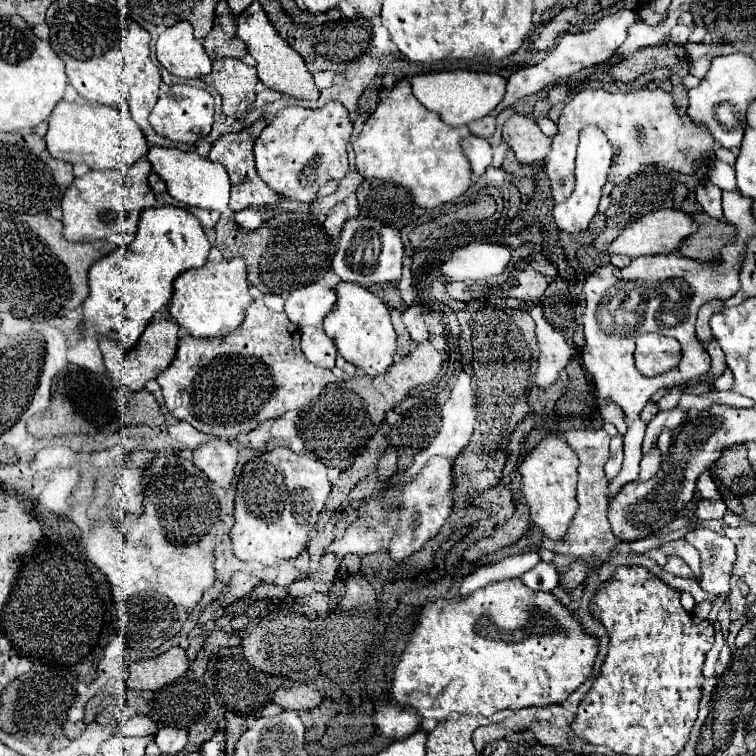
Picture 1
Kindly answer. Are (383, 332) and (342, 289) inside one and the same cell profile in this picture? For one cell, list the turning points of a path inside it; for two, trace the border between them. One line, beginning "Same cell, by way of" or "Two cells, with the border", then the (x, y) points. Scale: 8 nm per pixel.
Same cell, by way of (362, 312)

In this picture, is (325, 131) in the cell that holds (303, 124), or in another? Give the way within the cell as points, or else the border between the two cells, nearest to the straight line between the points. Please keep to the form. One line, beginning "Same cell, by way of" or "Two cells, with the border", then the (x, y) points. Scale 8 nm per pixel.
Same cell, by way of (313, 131)

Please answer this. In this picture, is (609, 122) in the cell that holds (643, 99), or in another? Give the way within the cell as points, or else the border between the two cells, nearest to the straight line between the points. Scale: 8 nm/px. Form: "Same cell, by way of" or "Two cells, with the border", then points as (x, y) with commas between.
Same cell, by way of (613, 110)

